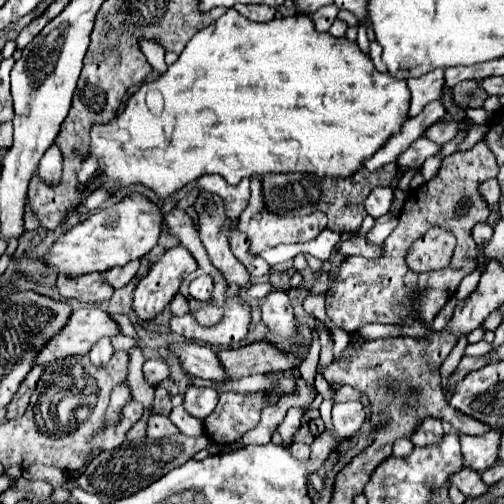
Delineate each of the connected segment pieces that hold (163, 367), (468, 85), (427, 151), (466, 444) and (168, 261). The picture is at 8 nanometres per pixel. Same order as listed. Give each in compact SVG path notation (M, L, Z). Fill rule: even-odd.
M162 358L146 360L146 364L144 364L144 378L150 384L158 384L158 382L166 380L168 376L170 376L170 368L168 368L166 360L162 360Z
M466 80L466 82L460 82L452 88L452 100L462 108L462 110L468 110L468 108L482 108L484 106L484 100L488 98L488 94L476 86L478 82L476 80Z
M418 138L416 142L412 142L408 146L408 150L404 150L398 156L396 164L398 164L398 168L404 168L404 170L416 168L416 166L422 166L428 156L434 156L438 152L440 152L440 146L438 144L434 144L434 142L426 140L426 138Z
M490 430L482 436L460 434L460 446L462 446L462 456L464 456L464 468L484 472L486 468L496 464L500 432Z
M176 246L168 250L134 290L132 310L138 320L152 320L162 314L176 296L182 280L196 268L196 260L186 248Z

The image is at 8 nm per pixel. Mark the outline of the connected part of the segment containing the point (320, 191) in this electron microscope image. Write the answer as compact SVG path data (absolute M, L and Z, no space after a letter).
M386 164L376 172L368 172L366 168L362 168L360 172L356 172L356 176L348 178L348 180L328 180L328 178L318 178L312 174L272 174L272 176L262 176L262 196L264 196L264 204L268 204L268 212L276 212L280 216L306 216L312 214L316 210L322 210L328 216L328 228L334 232L348 232L348 234L356 234L360 230L362 220L366 218L366 210L364 210L364 200L366 196L376 188L376 186L388 186L392 182L392 178L396 176L396 164Z

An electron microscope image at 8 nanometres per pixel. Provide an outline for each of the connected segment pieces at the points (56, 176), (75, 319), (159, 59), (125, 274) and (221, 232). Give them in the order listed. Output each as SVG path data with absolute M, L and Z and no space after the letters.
M52 146L50 150L48 150L48 176L46 176L46 172L42 174L42 178L46 180L46 182L50 182L52 184L52 180L60 180L60 170L62 170L62 154L60 154L60 150L58 150L58 146Z
M96 306L72 310L68 324L38 352L36 364L44 366L66 356L84 356L98 338L112 338L116 334L120 334L120 328L104 310Z
M144 38L144 40L140 40L140 44L142 44L142 52L144 52L146 60L150 62L150 66L162 74L162 72L166 70L166 62L164 62L164 48L162 48L160 44L152 42L152 40L146 40L146 38Z
M132 260L128 262L126 266L118 266L118 268L110 268L108 272L104 272L104 278L108 280L108 284L112 288L124 288L138 272L138 266L140 262L138 260Z
M202 192L200 196L196 196L194 208L200 216L200 240L214 268L224 276L226 284L232 284L232 282L238 286L248 284L250 276L246 268L230 252L228 236L226 236L226 230L222 228L226 214L224 214L224 204L220 202L220 196Z

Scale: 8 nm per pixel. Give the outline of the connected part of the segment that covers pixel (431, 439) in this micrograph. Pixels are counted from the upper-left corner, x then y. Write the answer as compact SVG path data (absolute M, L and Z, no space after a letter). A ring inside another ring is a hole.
M424 418L416 430L412 432L410 440L412 444L416 446L426 446L426 444L436 444L440 442L444 436L444 430L442 430L442 422L438 418Z

